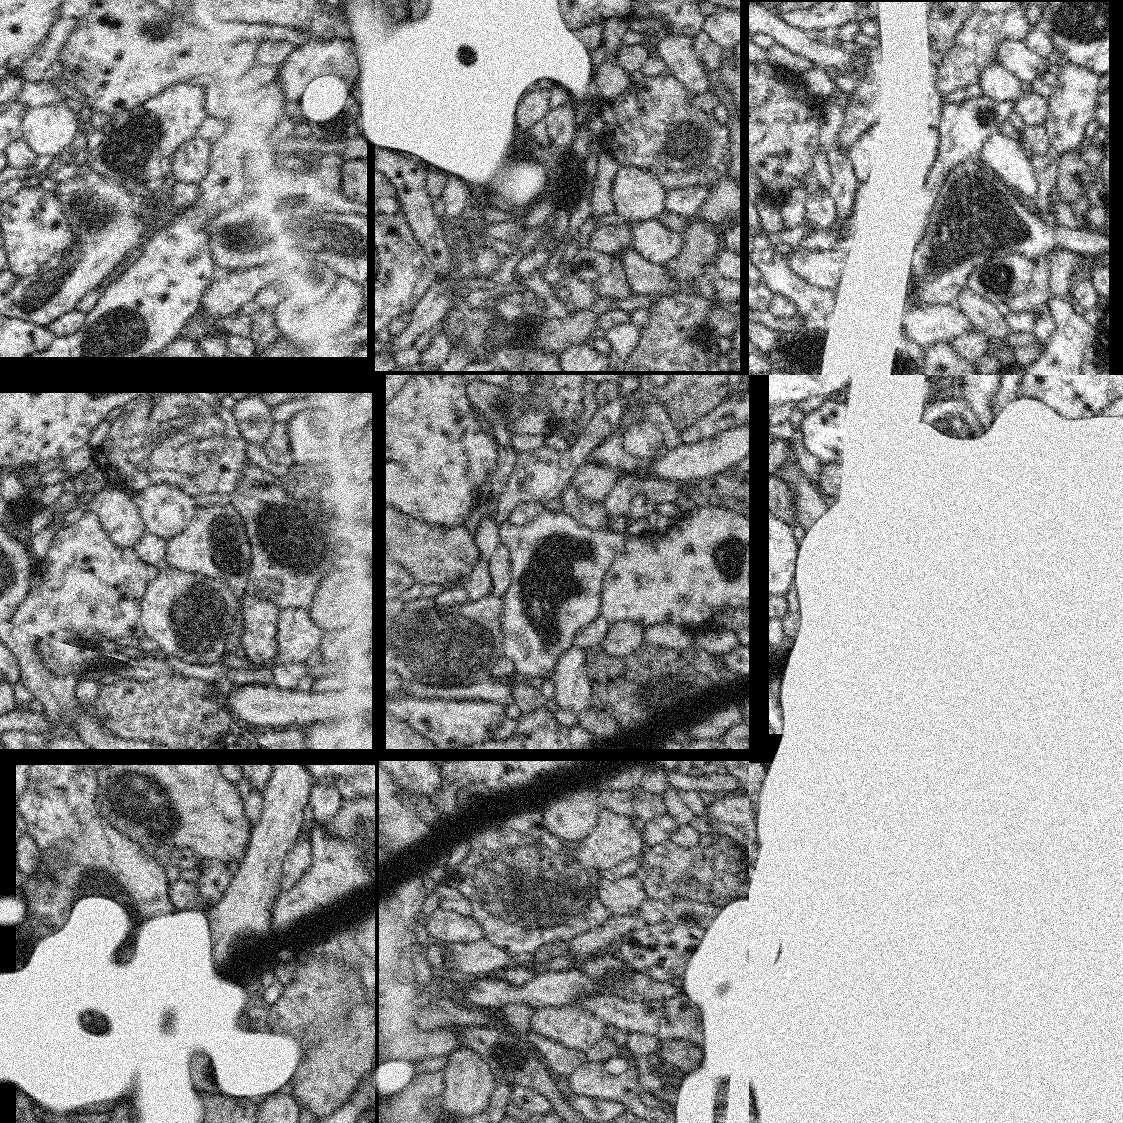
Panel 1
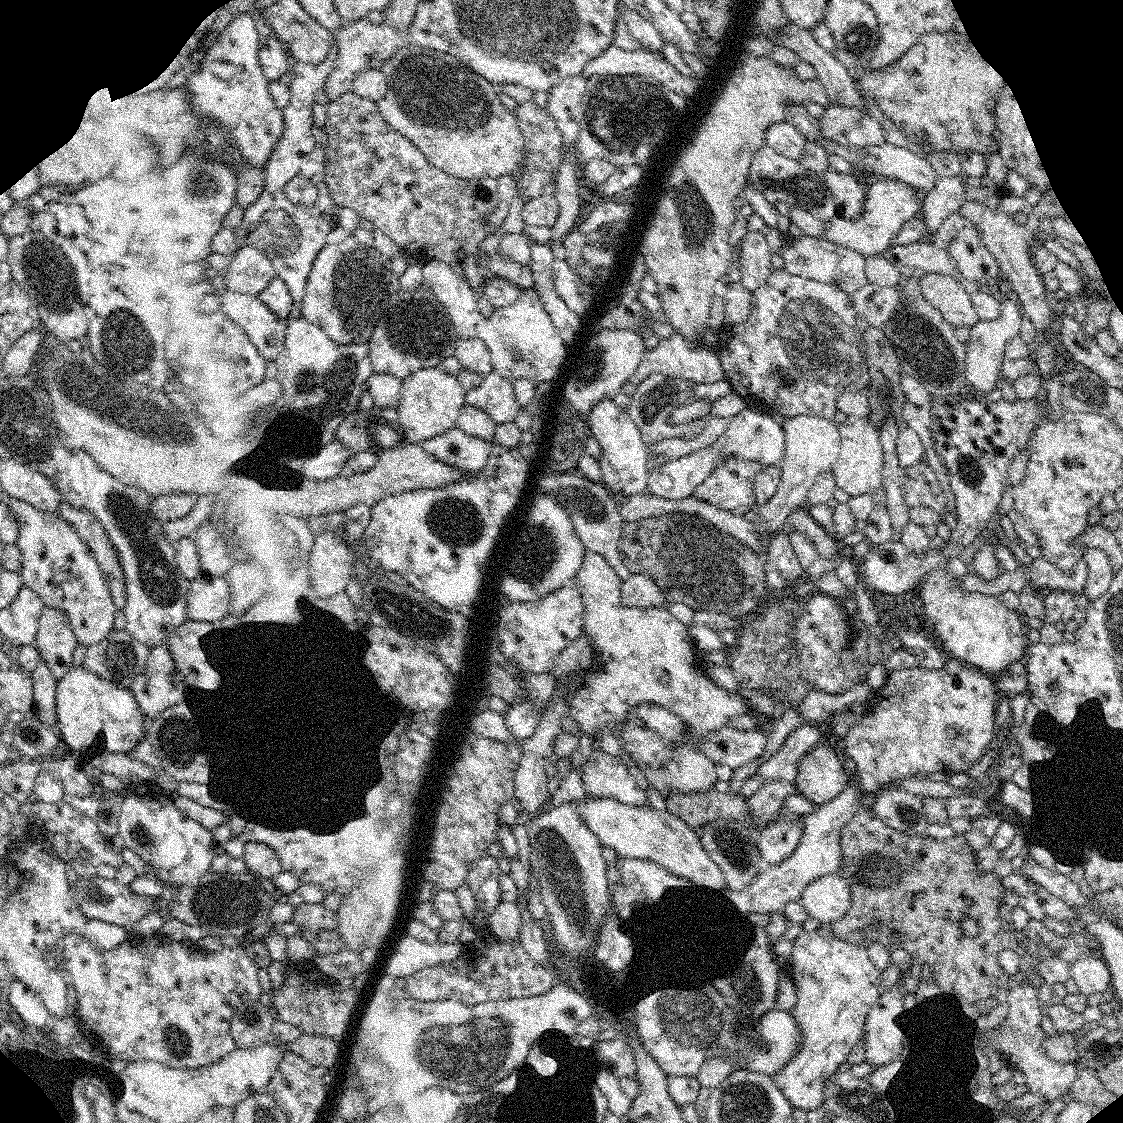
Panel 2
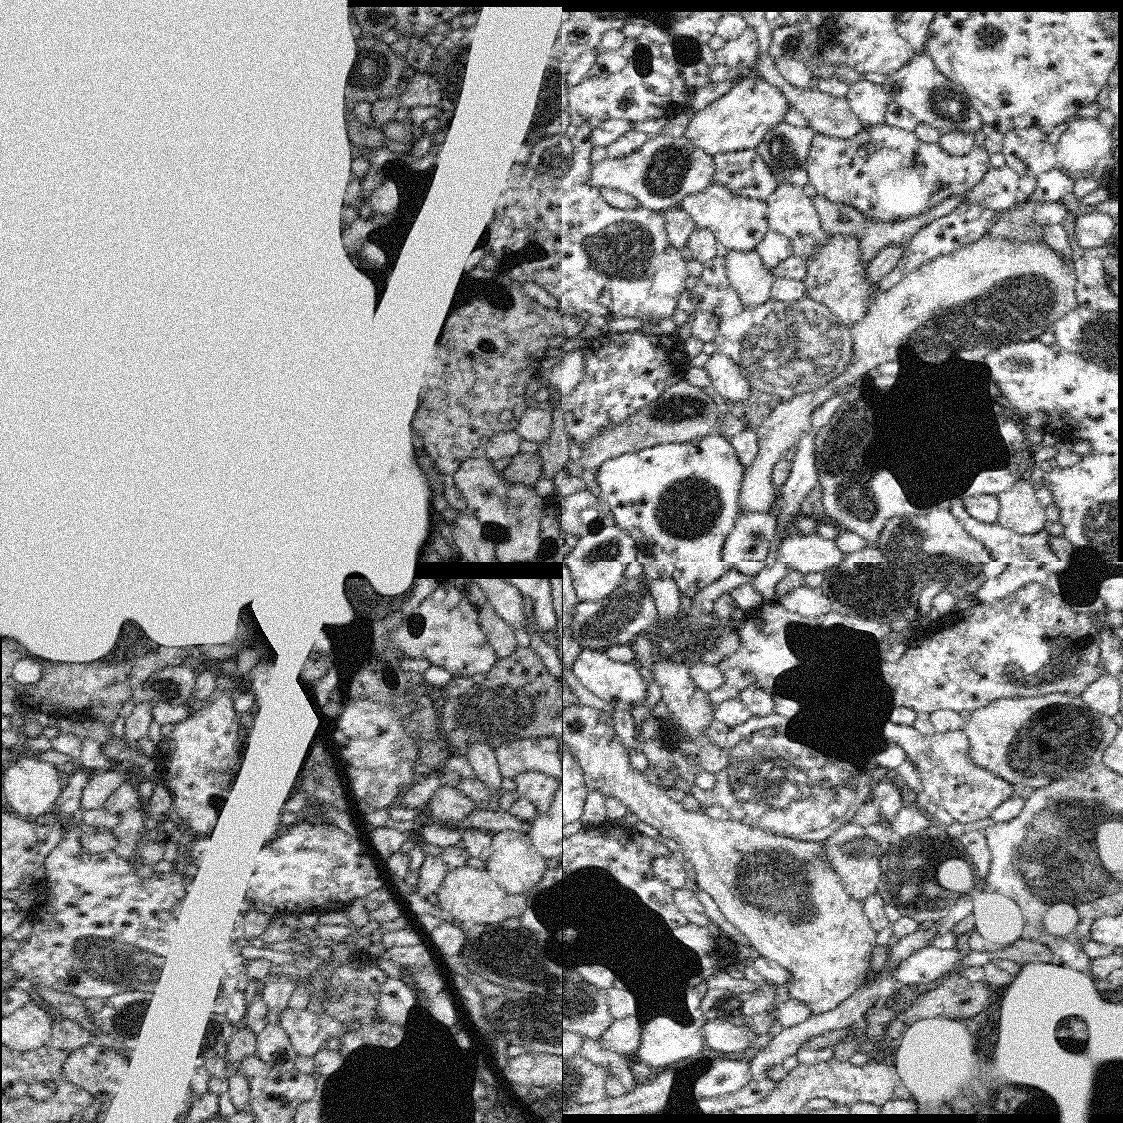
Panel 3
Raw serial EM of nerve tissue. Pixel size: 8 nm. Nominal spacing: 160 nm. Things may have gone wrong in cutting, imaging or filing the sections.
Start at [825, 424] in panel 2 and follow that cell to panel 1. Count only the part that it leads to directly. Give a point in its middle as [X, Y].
[571, 813]

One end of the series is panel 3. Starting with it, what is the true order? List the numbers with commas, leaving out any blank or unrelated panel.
3, 2, 1

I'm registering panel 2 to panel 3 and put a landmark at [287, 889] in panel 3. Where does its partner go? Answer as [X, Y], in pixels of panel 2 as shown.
[995, 628]

